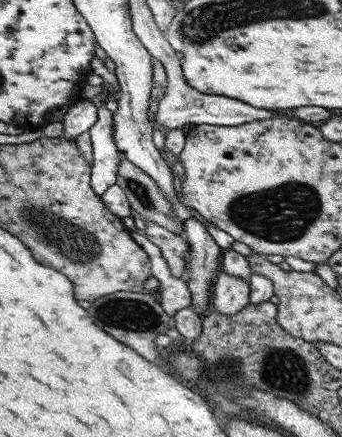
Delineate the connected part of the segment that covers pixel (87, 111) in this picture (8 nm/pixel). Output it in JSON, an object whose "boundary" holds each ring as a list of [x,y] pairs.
{"boundary":[[[79,99],[72,103],[63,116],[64,135],[69,139],[77,138],[84,131],[88,131],[97,120],[96,100]]]}

